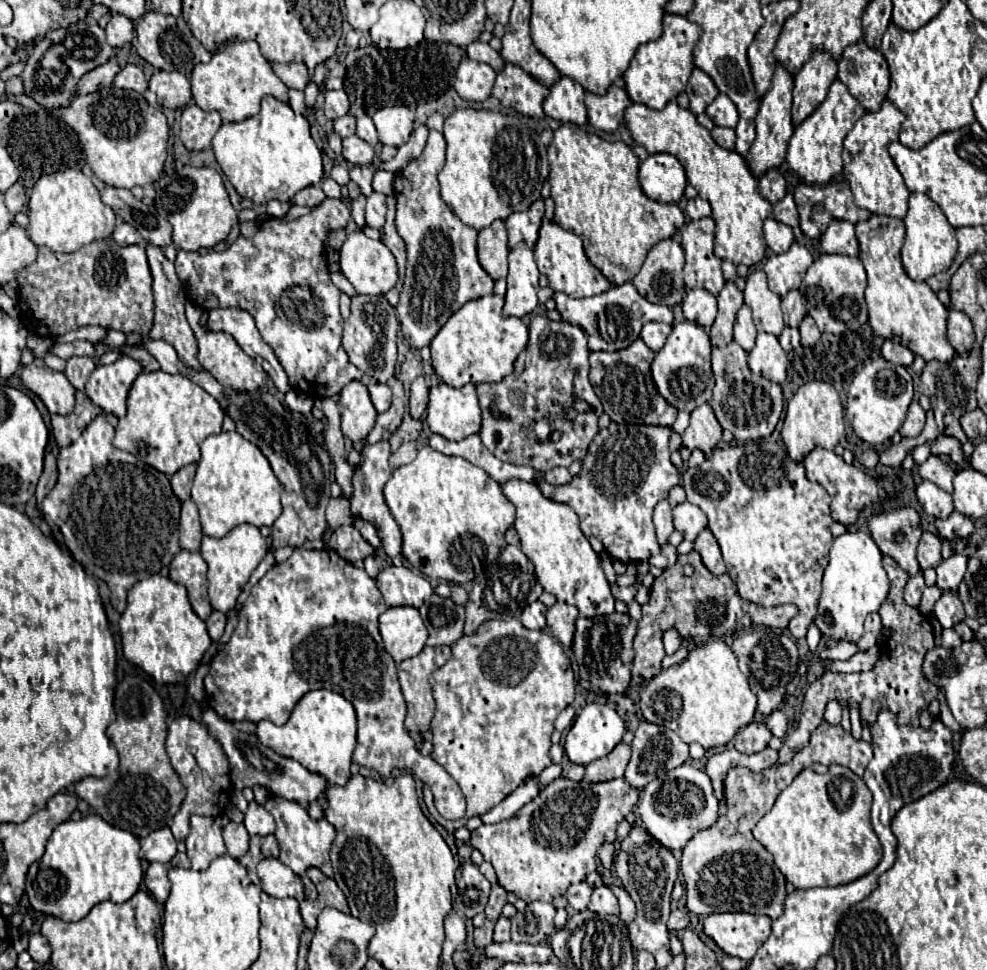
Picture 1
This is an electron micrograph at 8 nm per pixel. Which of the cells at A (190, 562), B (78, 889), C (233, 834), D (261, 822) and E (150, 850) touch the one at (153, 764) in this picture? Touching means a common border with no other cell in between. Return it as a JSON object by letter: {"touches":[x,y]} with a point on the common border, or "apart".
{"A":"apart","B":{"touches":[115,826]},"C":"apart","D":"apart","E":{"touches":[153,830]}}

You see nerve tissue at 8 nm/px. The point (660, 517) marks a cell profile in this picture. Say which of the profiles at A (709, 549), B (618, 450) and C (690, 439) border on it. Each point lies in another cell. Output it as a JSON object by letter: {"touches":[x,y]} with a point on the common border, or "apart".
{"A":"apart","B":{"touches":[653,521]},"C":"apart"}

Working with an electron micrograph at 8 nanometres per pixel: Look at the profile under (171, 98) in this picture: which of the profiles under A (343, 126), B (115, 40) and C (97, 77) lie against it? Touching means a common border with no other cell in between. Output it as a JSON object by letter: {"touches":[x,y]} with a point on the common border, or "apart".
{"A":"apart","B":"apart","C":"apart"}

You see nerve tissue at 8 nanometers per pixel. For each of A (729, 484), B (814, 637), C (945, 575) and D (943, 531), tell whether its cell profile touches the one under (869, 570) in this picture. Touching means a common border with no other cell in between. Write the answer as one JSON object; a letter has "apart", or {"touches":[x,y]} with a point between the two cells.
{"A":{"touches":[821,580]},"B":{"touches":[819,629]},"C":"apart","D":"apart"}

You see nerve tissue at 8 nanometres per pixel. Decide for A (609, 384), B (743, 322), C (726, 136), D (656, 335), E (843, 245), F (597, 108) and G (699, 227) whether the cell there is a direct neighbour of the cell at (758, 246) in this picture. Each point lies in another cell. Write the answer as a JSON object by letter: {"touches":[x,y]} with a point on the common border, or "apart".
{"A":"apart","B":"apart","C":{"touches":[719,144]},"D":"apart","E":"apart","F":{"touches":[623,113]},"G":{"touches":[714,238]}}

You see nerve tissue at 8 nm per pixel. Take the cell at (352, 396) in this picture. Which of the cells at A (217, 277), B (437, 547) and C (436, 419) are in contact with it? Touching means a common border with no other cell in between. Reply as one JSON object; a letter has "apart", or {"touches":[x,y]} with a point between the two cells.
{"A":{"touches":[350,382]},"B":"apart","C":"apart"}

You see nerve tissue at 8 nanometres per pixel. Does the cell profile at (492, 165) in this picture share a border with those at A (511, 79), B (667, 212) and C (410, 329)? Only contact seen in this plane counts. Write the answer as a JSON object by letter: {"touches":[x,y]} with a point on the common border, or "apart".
{"A":{"touches":[514,112]},"B":{"touches":[548,162]},"C":{"touches":[440,192]}}

